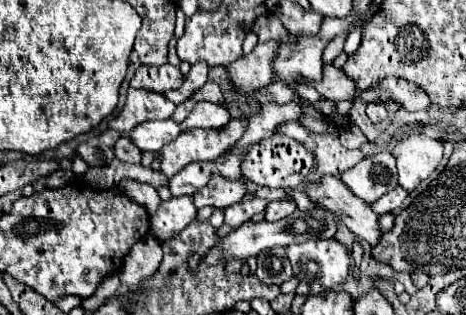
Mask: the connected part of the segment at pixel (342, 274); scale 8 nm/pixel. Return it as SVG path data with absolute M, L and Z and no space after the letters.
M335 238L293 244L287 248L287 256L293 264L295 278L307 284L319 282L329 290L345 284L351 270L349 250Z

